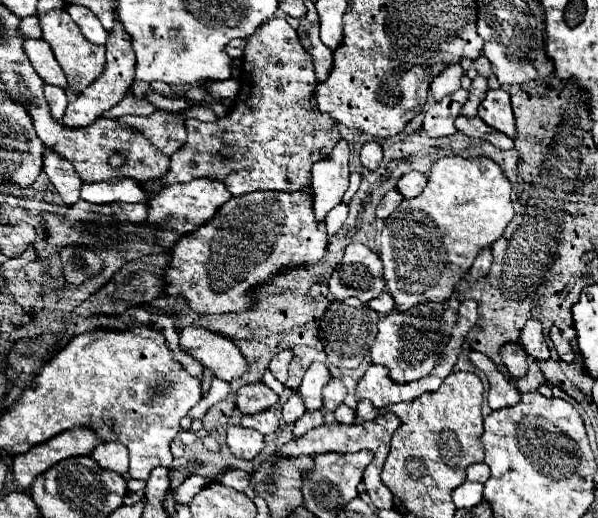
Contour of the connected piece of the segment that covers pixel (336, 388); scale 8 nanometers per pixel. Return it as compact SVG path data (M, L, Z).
M333 378L325 388L323 388L323 408L325 410L335 410L343 398L345 398L347 390L343 386L343 382L339 378Z

